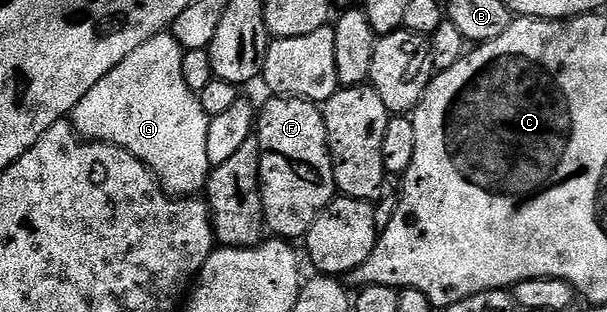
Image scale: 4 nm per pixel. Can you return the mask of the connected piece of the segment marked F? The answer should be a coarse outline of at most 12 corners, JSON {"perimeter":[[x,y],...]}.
{"perimeter":[[259,106],[264,224],[307,238],[336,200],[321,106]]}

